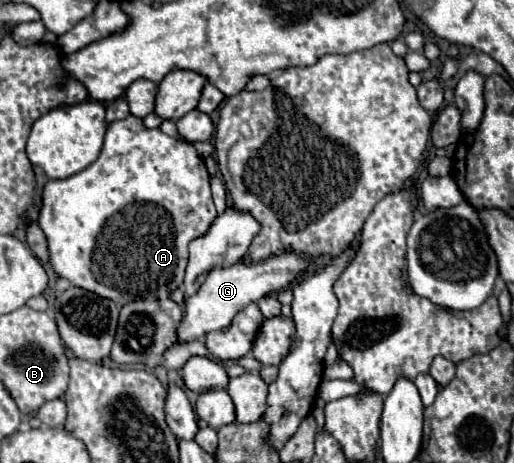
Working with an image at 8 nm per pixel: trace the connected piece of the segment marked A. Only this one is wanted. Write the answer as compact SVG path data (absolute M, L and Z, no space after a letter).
M126 117L122 121L112 121L108 125L108 131L106 131L106 137L104 137L104 147L102 147L102 153L100 157L88 165L84 171L68 177L68 179L62 179L62 181L48 181L46 187L44 187L44 193L42 193L42 209L40 209L40 227L48 239L48 251L50 251L50 265L52 269L68 279L70 283L86 289L86 291L92 291L100 297L106 297L106 299L112 299L120 305L126 305L134 299L144 299L144 297L170 297L170 293L182 285L184 281L184 269L186 269L186 263L188 263L188 243L194 239L194 237L202 237L212 221L216 219L216 209L214 209L214 203L212 203L212 193L210 193L210 175L204 167L204 161L198 157L196 149L186 143L186 141L178 141L174 137L168 137L164 135L160 129L148 129L144 127L142 119L140 117Z

